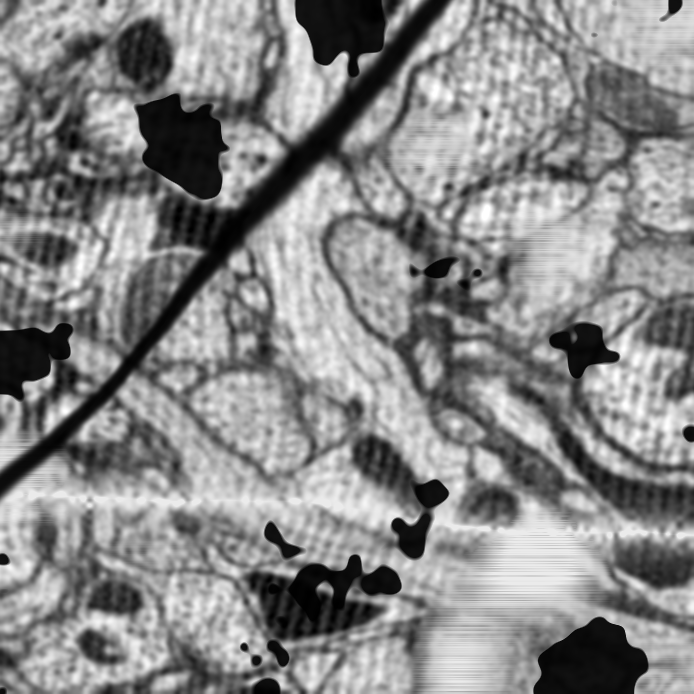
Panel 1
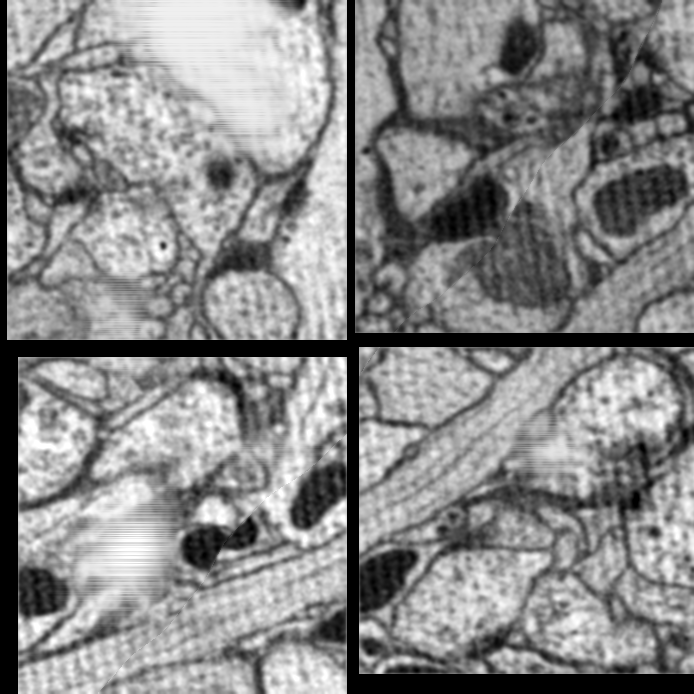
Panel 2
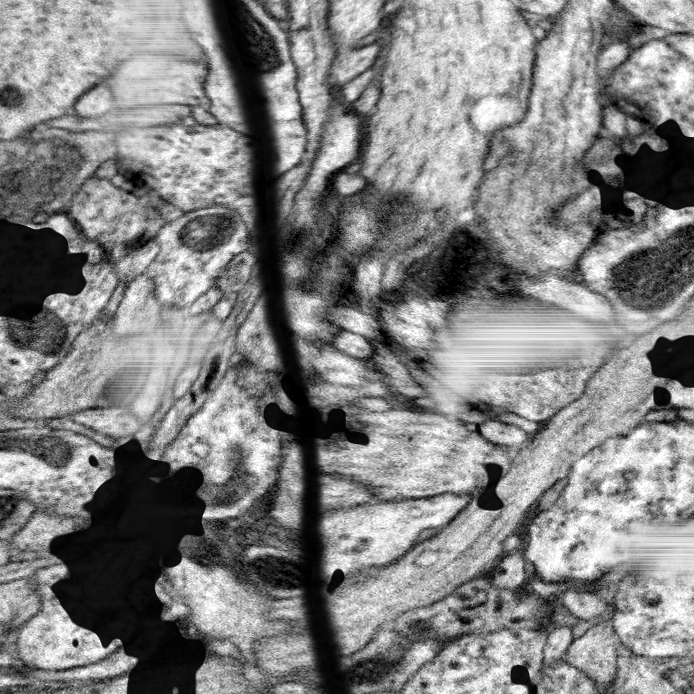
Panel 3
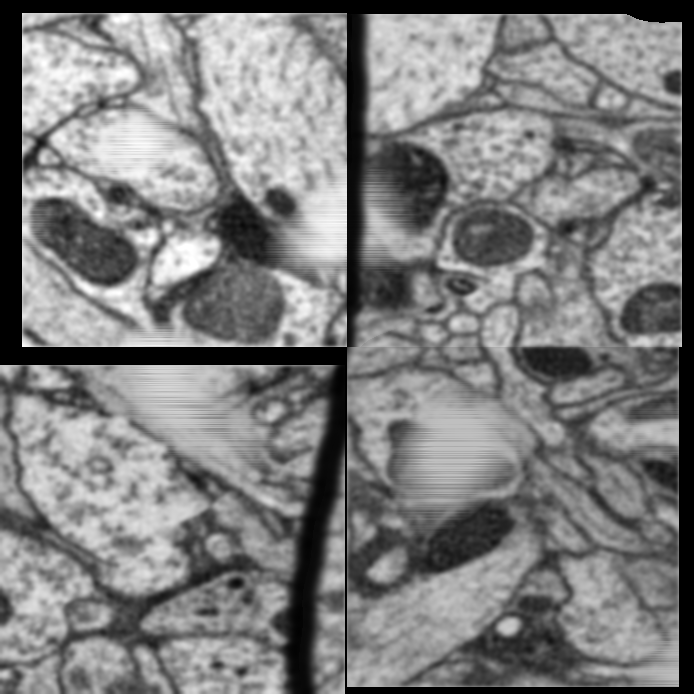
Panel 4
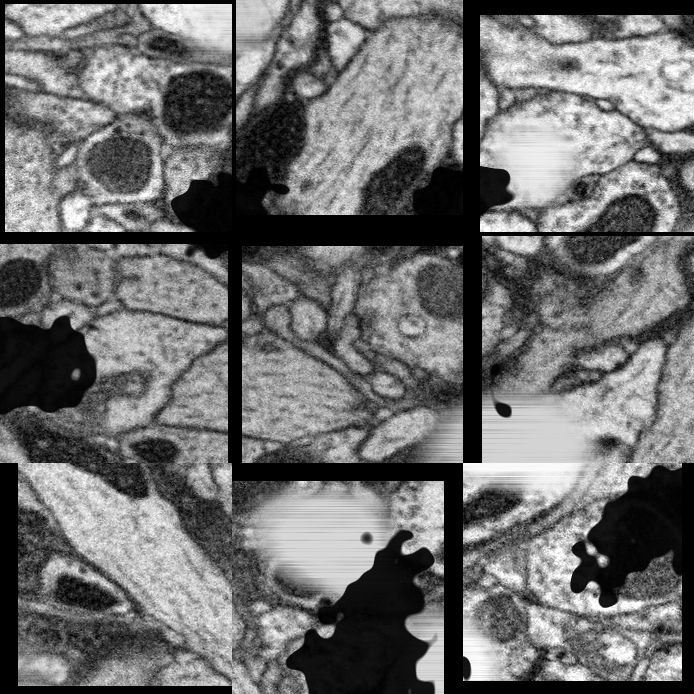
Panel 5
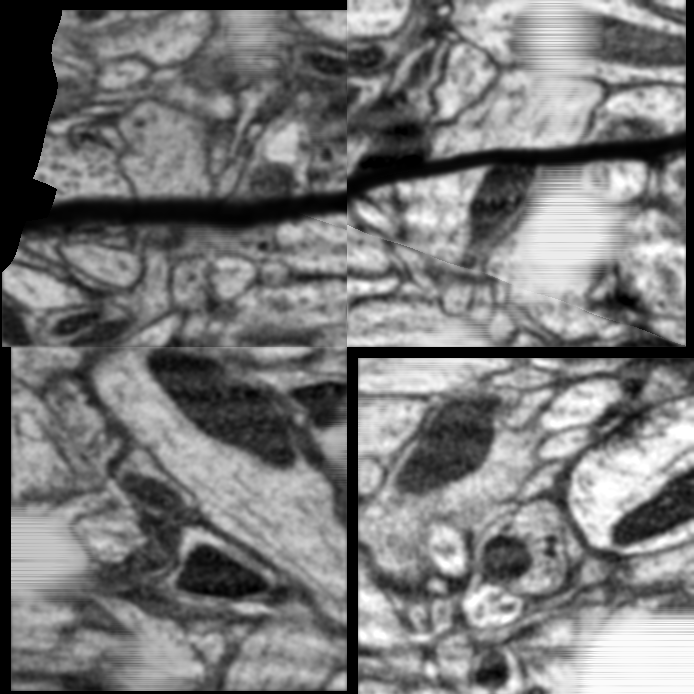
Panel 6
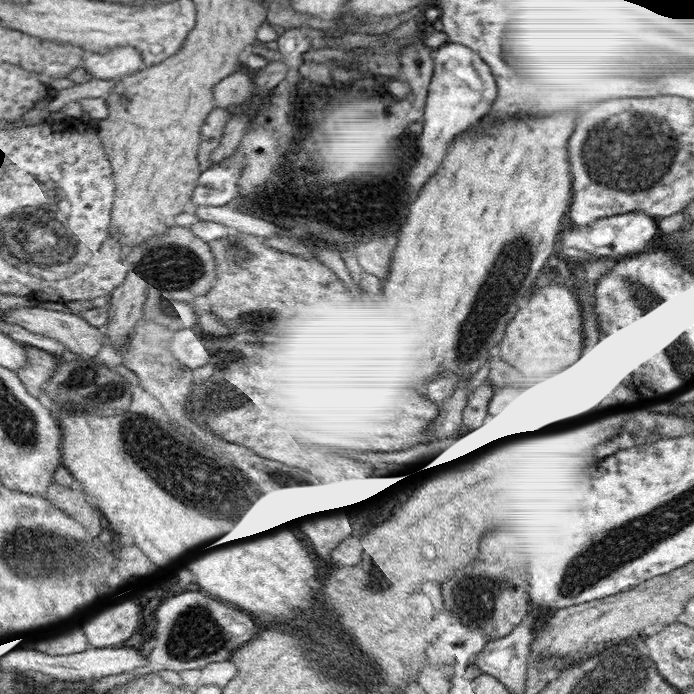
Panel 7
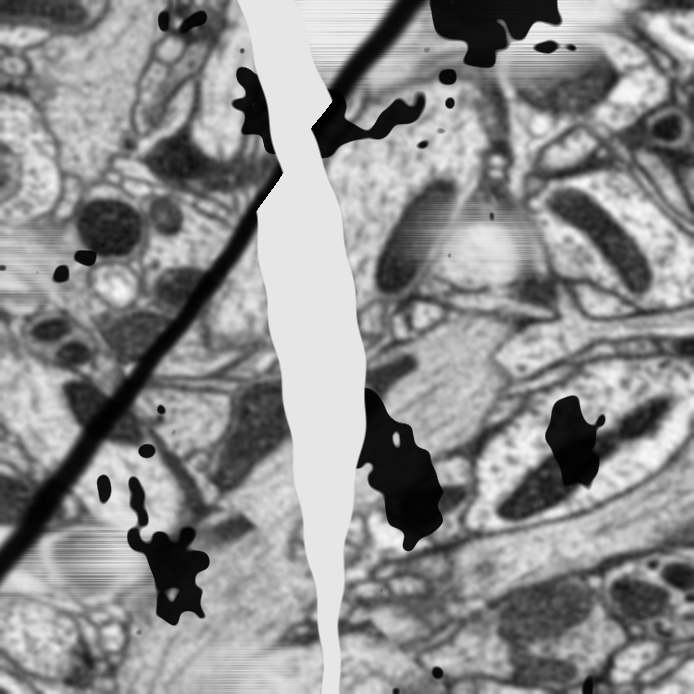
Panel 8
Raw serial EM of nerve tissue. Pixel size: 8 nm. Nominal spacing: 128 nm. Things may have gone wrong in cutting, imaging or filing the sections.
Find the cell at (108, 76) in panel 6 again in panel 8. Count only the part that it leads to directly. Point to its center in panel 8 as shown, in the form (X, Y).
(14, 37)

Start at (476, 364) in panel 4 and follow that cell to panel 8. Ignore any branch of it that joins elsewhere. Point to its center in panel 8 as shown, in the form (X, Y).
(116, 283)

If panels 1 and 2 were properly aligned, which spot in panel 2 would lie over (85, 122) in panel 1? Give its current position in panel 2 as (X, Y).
(568, 92)

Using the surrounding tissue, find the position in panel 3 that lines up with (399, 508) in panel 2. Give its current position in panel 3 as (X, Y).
(406, 587)

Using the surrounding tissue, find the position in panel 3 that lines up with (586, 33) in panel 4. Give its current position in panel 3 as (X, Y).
(111, 46)

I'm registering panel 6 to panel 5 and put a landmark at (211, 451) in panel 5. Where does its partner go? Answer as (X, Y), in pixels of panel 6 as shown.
(392, 408)

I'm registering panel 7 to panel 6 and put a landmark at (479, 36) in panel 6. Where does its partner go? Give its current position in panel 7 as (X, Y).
(472, 39)

